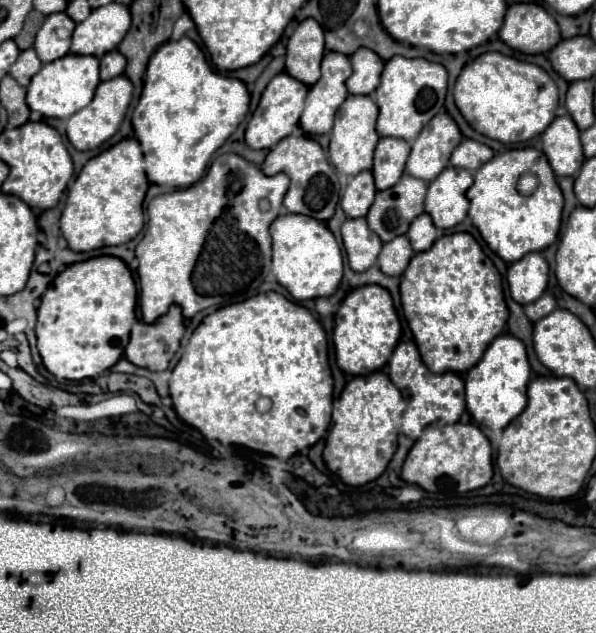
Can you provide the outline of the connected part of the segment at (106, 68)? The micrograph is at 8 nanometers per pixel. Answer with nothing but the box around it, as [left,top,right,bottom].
[100,51,126,81]

